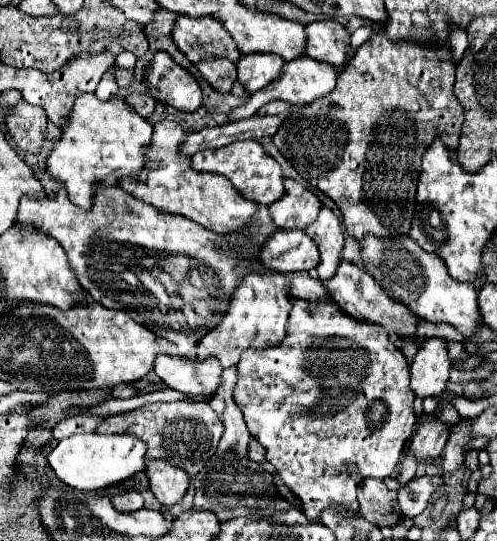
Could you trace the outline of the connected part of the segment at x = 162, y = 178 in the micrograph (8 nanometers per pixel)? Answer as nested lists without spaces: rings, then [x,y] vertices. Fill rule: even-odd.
[[[160,121],[154,125],[152,145],[148,149],[146,157],[146,169],[140,173],[138,181],[122,179],[122,189],[130,193],[134,199],[144,201],[152,207],[156,207],[162,213],[170,215],[182,215],[194,223],[200,223],[202,227],[214,231],[214,233],[234,233],[242,231],[256,215],[258,205],[244,199],[234,185],[222,177],[212,173],[196,173],[190,167],[190,157],[184,157],[178,153],[180,141],[184,141],[186,133],[182,127],[174,121]],[[152,171],[152,179],[148,179],[148,173]],[[146,179],[148,179],[146,181]]]

